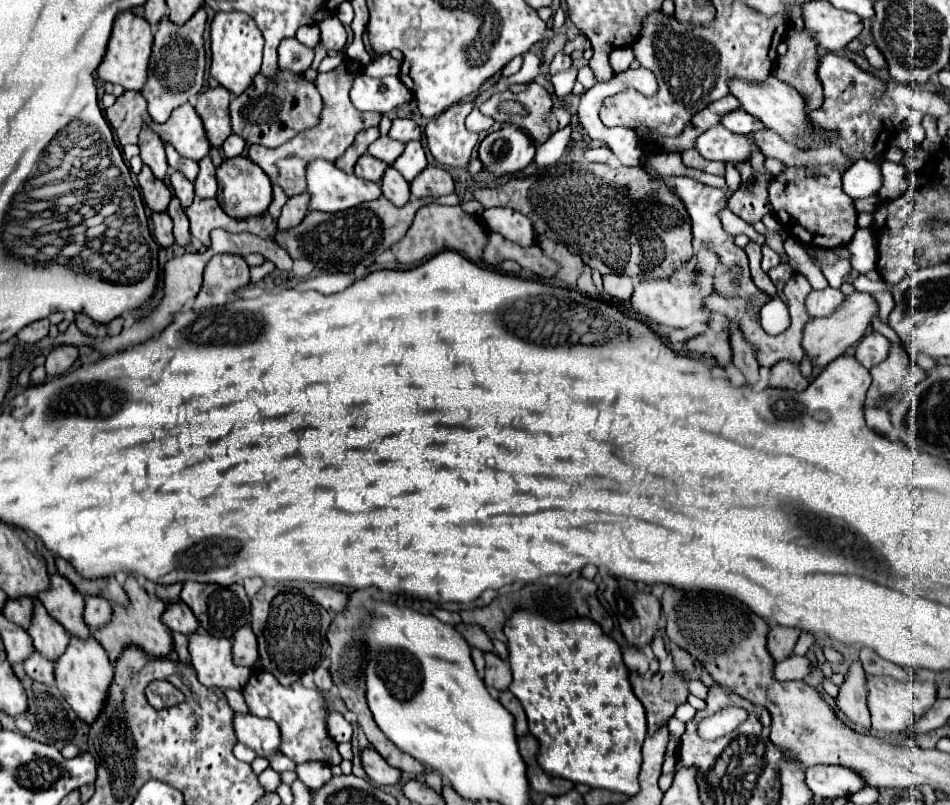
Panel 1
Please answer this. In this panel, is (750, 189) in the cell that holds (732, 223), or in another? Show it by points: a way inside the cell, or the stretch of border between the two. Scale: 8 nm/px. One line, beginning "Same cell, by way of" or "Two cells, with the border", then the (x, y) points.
Two cells, with the border (727, 208), (729, 208), (735, 215), (738, 215), (741, 219), (743, 219), (745, 223), (753, 224)

